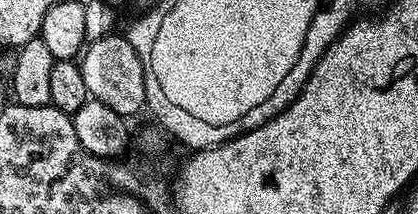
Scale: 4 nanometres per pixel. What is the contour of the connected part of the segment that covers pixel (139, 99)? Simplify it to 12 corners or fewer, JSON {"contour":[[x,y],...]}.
{"contour":[[123,33],[78,62],[89,99],[125,120],[146,106],[146,76]]}

